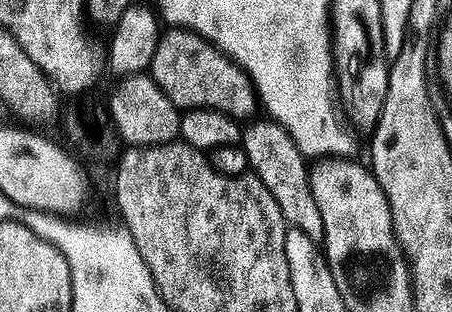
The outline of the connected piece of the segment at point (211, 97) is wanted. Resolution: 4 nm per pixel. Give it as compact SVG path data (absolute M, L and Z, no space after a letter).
M173 28L162 33L159 48L155 48L151 76L182 112L218 110L230 118L249 120L259 110L257 90L253 87L249 73L232 62L217 46L212 46L206 38L192 34L189 30Z

